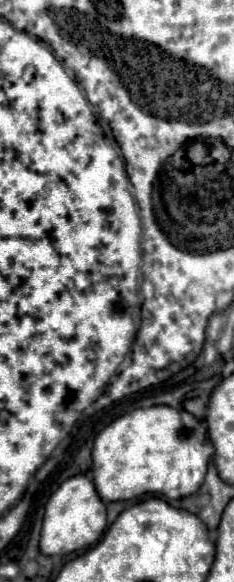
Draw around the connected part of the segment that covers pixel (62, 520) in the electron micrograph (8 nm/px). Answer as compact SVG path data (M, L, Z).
M86 474L72 476L60 484L60 488L50 496L44 512L44 526L40 536L40 550L46 556L66 556L88 546L94 546L106 530L106 506L96 496L96 488Z

